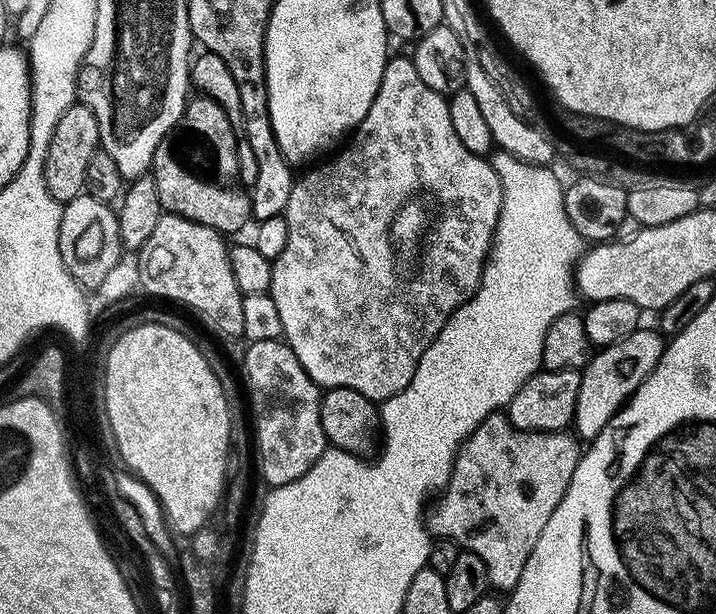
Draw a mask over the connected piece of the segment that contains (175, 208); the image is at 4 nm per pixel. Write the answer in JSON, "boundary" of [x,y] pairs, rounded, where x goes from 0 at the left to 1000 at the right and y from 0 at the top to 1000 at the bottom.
{"boundary":[[[239,226],[221,231],[215,244],[209,285],[215,303],[221,303],[221,329],[230,347],[253,352],[261,358],[277,362],[282,368],[293,368],[309,381],[335,378],[341,371],[341,358],[351,360],[352,322],[348,314],[334,313],[330,303],[314,303],[306,296],[284,293],[272,287],[260,269],[251,262]]]}

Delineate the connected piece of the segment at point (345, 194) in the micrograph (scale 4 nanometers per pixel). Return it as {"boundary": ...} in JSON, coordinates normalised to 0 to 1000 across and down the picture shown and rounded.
{"boundary":[[[549,90],[543,96],[542,106],[536,109],[534,134],[528,140],[528,153],[522,153],[522,166],[517,166],[511,192],[506,192],[506,199],[490,217],[490,228],[492,236],[487,241],[476,239],[465,261],[436,270],[443,274],[432,272],[432,280],[409,298],[399,347],[399,407],[394,407],[394,414],[381,428],[377,479],[383,485],[383,498],[388,498],[388,518],[394,518],[395,552],[408,565],[411,577],[416,577],[426,599],[440,601],[440,593],[475,593],[473,630],[493,632],[513,642],[521,655],[535,655],[556,642],[575,621],[578,603],[601,557],[606,557],[631,511],[668,472],[693,383],[704,301],[698,298],[696,283],[677,256],[645,238],[645,225],[634,218],[634,204],[628,199],[624,161],[601,147],[601,140],[595,140],[595,134],[584,127],[584,114],[578,114],[568,90]]]}

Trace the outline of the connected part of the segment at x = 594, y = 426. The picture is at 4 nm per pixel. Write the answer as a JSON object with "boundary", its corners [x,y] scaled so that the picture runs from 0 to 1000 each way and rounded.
{"boundary":[[[895,531],[885,544],[869,550],[869,557],[858,557],[851,567],[837,568],[816,594],[810,606],[810,634],[802,679],[802,704],[811,718],[834,715],[853,692],[856,678],[876,658],[895,622],[911,607],[929,565],[929,549],[920,539],[909,541],[904,531]]]}

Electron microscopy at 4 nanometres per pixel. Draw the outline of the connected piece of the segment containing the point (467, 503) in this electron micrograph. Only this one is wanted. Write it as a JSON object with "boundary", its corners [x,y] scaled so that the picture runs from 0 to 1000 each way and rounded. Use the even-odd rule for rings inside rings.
{"boundary":[[[689,674],[679,679],[637,738],[626,792],[613,803],[615,816],[605,827],[602,822],[596,836],[599,868],[668,902],[668,909],[679,915],[682,950],[689,959],[719,958],[751,876],[757,876],[757,863],[763,863],[763,850],[768,850],[768,837],[774,837],[793,803],[796,779],[811,741],[813,730],[806,712],[792,702],[730,704],[711,687],[708,676]]]}

